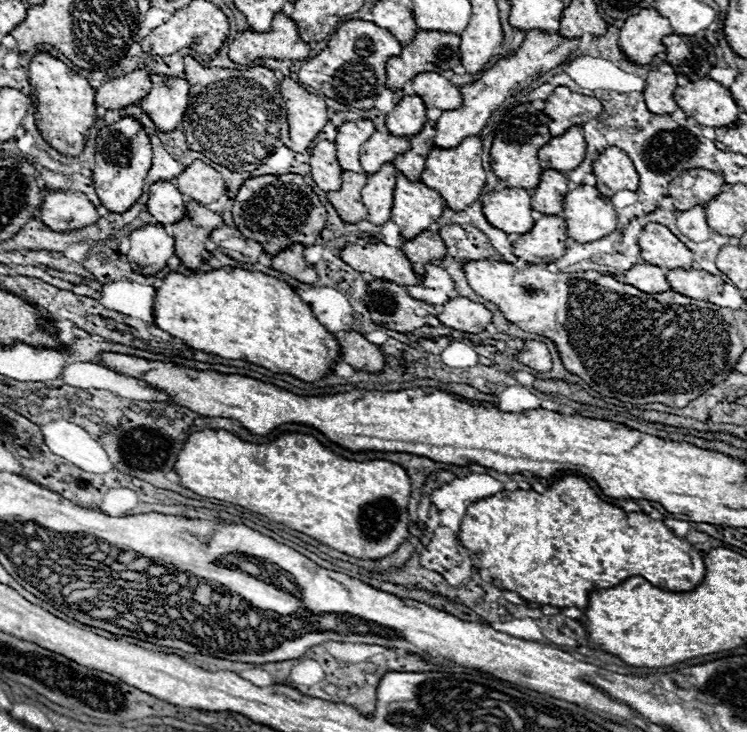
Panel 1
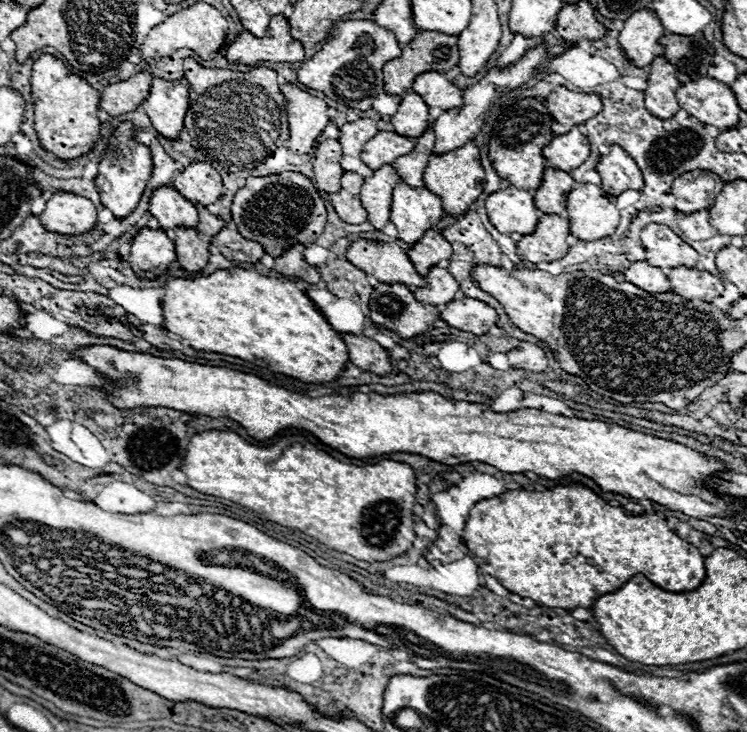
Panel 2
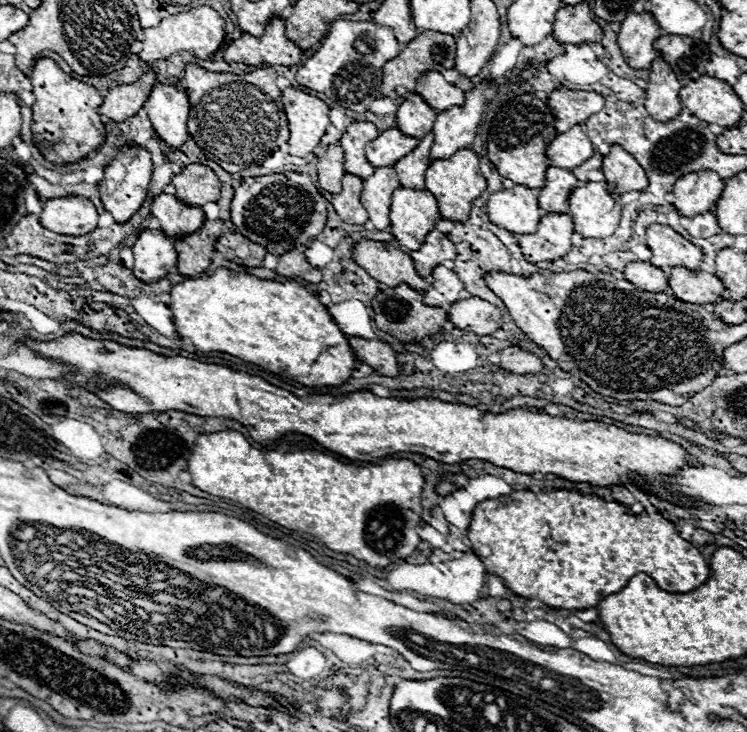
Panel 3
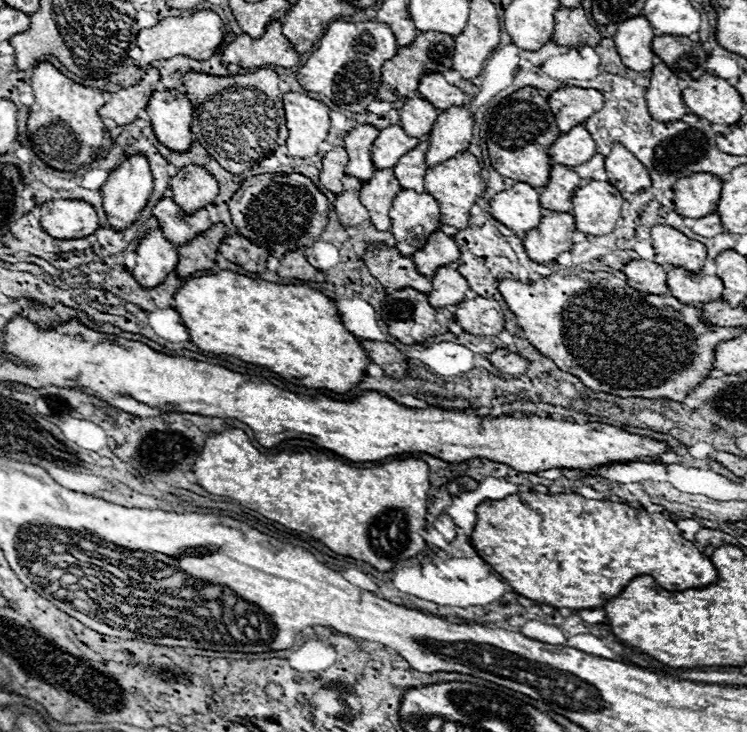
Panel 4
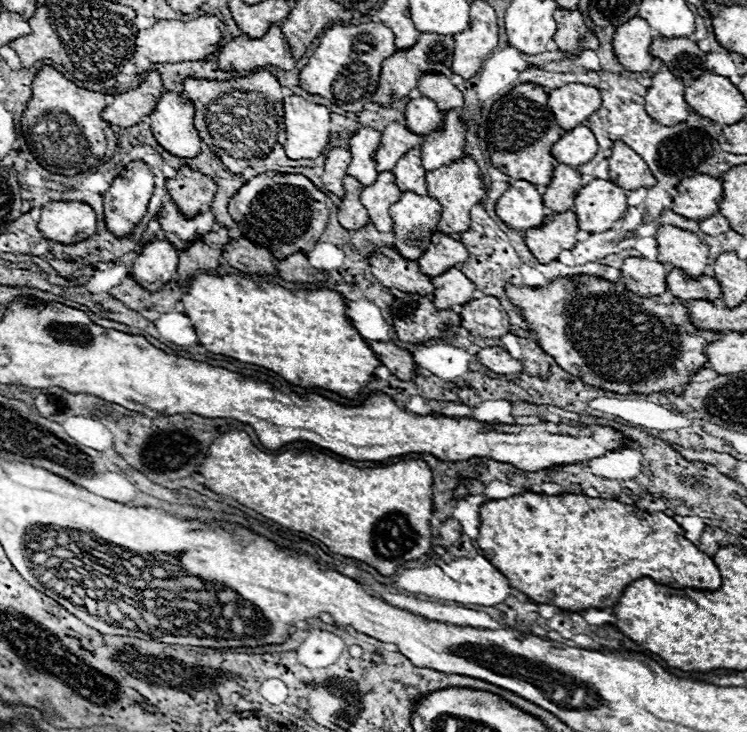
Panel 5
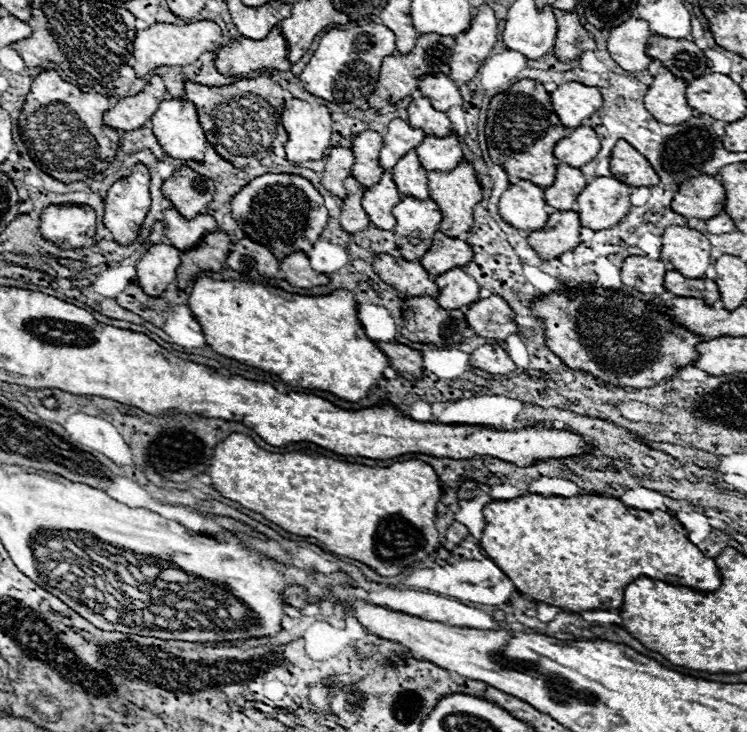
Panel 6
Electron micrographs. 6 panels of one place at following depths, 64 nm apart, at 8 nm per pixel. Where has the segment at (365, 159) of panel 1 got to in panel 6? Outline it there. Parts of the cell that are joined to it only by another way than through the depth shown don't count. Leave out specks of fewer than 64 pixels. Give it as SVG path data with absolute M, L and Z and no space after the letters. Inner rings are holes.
M400 118L392 120L384 134L384 148L380 150L380 166L384 170L392 170L406 152L410 152L424 140L424 136L426 134L422 130L410 128L404 120Z

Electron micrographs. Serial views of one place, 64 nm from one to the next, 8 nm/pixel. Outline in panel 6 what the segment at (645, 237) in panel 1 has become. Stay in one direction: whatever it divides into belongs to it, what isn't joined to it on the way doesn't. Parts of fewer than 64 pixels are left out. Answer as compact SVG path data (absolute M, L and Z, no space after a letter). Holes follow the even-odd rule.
M668 226L662 232L662 252L660 258L664 262L670 262L678 272L684 272L684 276L704 276L706 268L714 262L710 256L710 242L704 234L688 228L688 226Z

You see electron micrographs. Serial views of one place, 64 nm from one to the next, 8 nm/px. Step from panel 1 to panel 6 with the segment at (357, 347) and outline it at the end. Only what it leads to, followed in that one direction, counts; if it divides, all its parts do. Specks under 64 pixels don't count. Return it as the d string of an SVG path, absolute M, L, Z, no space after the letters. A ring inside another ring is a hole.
M376 342L376 346L382 348L382 352L388 356L390 368L394 368L400 376L404 376L406 380L422 378L422 352L392 342Z

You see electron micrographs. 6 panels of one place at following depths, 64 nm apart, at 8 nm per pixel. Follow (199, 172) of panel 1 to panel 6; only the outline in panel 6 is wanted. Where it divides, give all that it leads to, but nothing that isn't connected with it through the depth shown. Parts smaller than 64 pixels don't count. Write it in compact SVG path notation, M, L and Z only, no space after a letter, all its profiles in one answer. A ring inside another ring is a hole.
M182 166L164 182L162 192L182 216L192 220L194 216L204 214L212 202L214 182L206 176L200 176L192 168Z

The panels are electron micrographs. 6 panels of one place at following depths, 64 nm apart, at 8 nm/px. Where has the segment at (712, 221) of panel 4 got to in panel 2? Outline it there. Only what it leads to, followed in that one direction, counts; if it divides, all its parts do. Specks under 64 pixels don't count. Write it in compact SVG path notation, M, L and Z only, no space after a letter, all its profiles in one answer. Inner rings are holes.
M700 210L700 212L692 212L692 214L682 214L680 222L678 222L680 230L692 238L692 240L708 240L714 234L718 234L710 224L708 224L708 212Z

